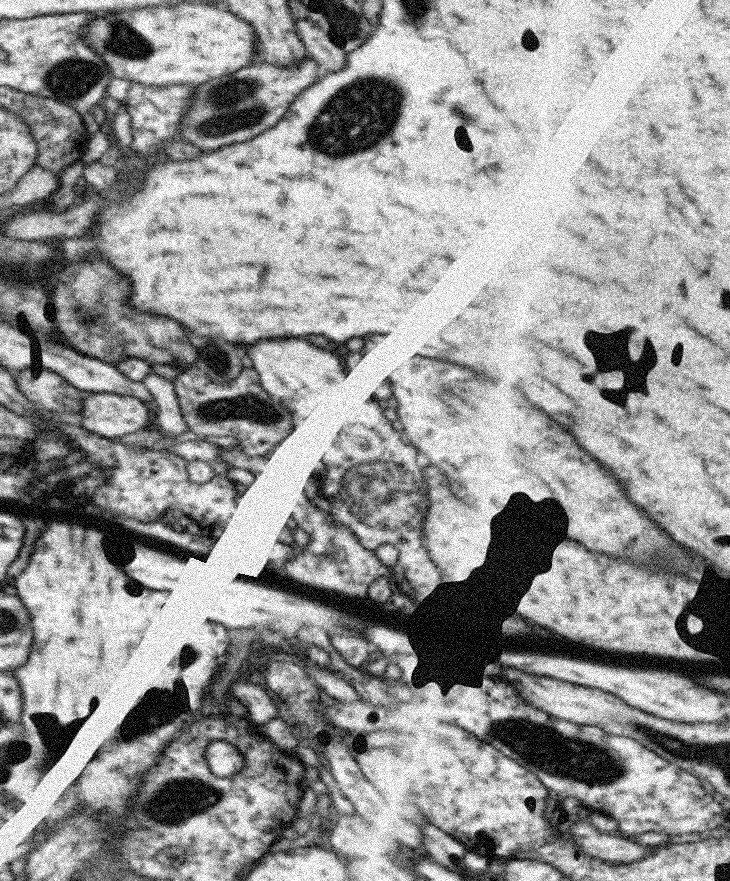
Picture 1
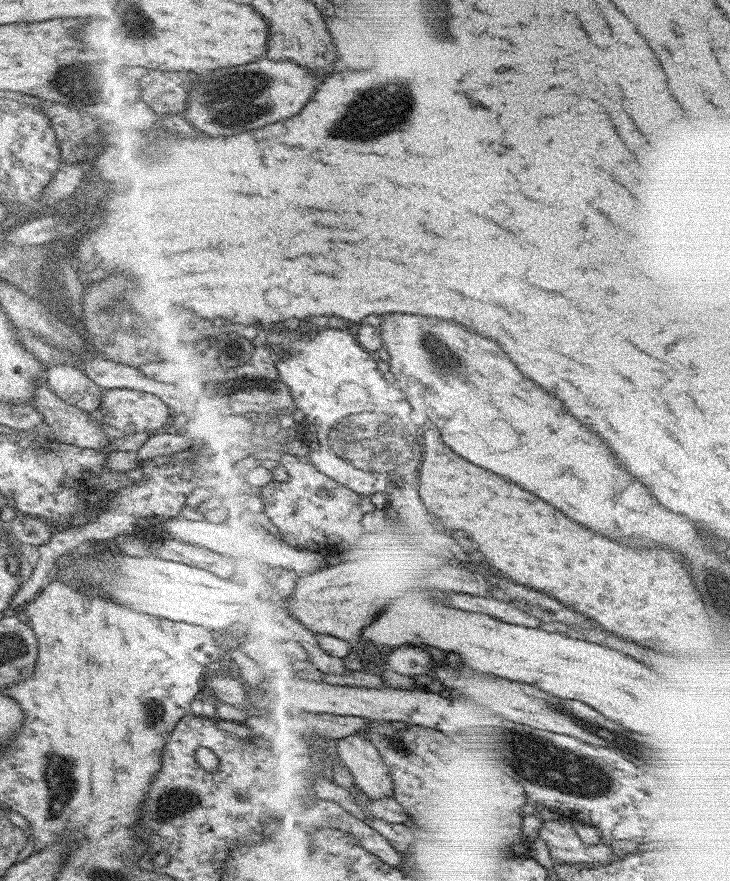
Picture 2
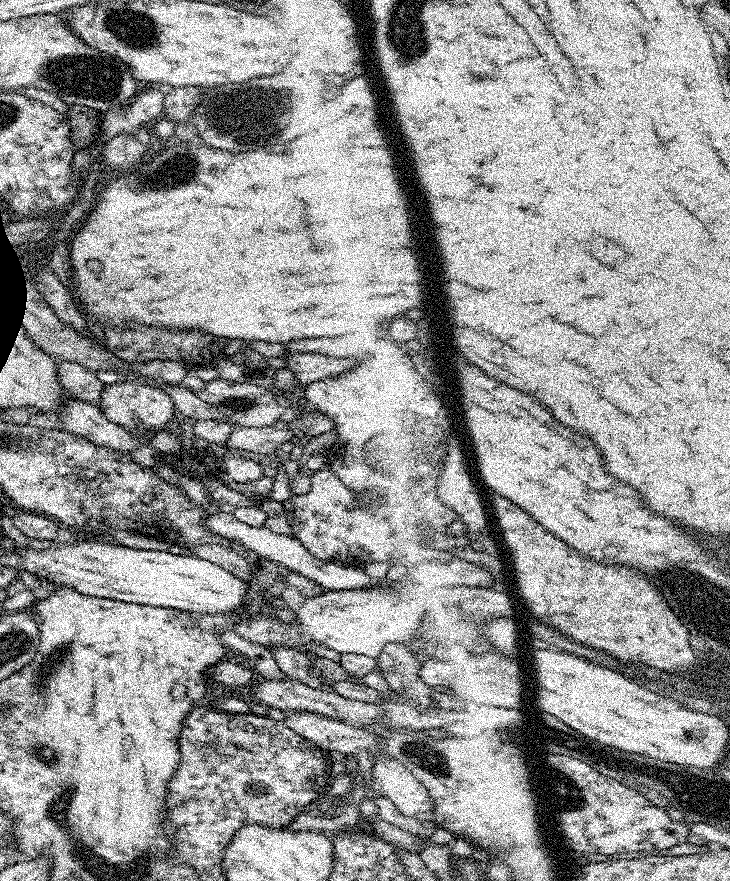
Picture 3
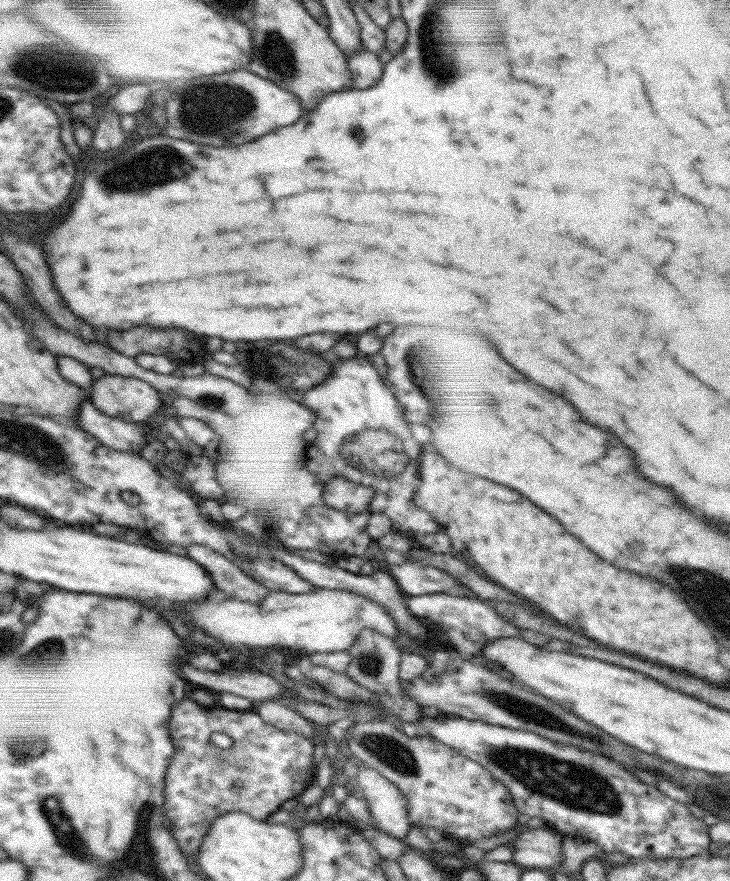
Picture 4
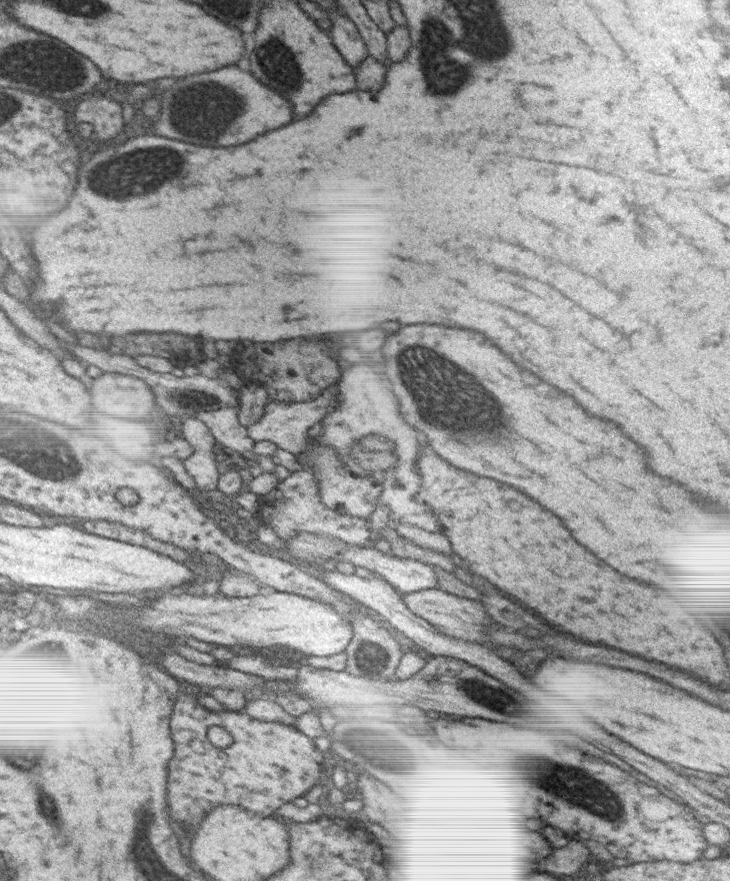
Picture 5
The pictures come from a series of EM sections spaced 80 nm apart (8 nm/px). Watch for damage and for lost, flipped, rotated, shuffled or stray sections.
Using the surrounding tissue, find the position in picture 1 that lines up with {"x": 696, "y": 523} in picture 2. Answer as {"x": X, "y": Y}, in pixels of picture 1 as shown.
{"x": 715, "y": 556}

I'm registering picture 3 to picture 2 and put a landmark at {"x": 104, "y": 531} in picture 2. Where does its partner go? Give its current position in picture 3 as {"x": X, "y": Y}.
{"x": 114, "y": 526}

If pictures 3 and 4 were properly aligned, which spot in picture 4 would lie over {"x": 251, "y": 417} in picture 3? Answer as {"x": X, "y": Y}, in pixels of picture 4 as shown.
{"x": 230, "y": 413}

